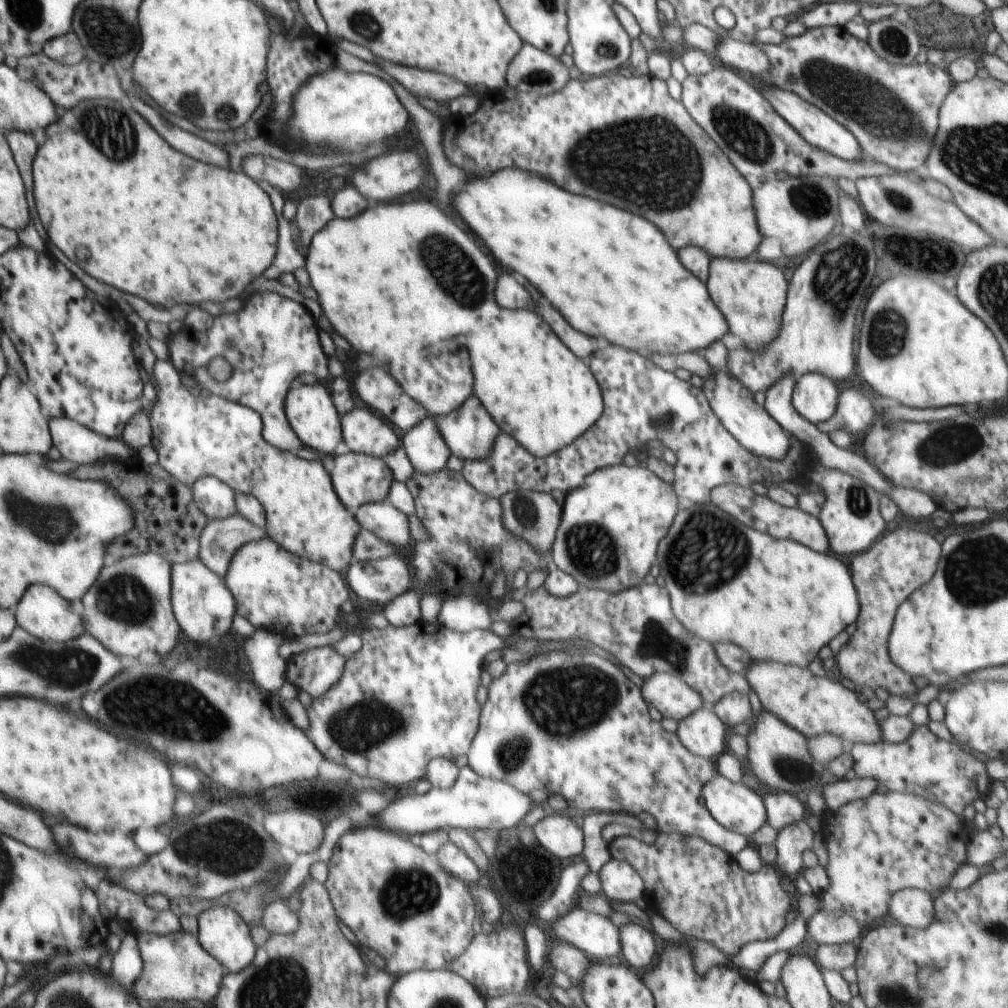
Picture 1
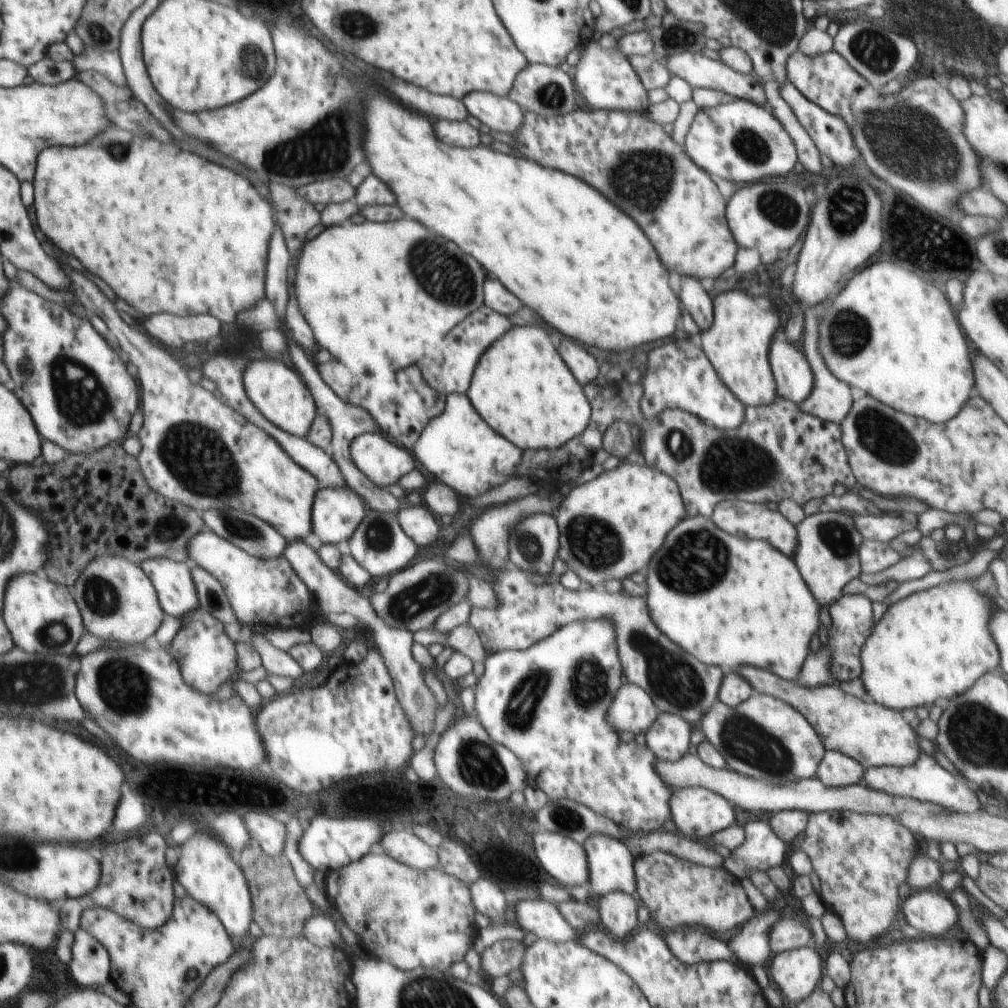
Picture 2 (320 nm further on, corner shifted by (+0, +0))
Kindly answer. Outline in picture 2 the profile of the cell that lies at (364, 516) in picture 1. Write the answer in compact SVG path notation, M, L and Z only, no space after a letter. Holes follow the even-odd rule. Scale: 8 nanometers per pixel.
M366 511L358 528L345 544L354 557L354 560L362 565L374 578L388 577L393 573L406 568L410 560L416 556L418 548L398 524L397 516L383 515L374 511Z

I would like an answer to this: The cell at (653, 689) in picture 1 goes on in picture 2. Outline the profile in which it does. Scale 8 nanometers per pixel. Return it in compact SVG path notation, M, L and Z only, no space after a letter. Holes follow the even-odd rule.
M627 683L616 691L606 717L616 732L637 735L650 728L658 713L652 697L641 686Z

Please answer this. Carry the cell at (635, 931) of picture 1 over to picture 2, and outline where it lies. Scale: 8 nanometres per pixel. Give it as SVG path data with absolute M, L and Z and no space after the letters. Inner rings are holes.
M614 891L597 898L600 913L599 926L614 938L623 939L631 934L638 924L637 900L622 891Z

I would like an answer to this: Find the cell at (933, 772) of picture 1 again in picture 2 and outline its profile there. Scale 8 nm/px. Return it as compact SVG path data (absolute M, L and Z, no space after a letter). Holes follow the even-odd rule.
M923 751L917 763L909 767L883 766L865 769L862 782L874 790L892 796L933 802L957 813L972 814L984 808L976 792L973 792L971 784L963 776L956 780L950 772L947 772L934 758L927 756Z

